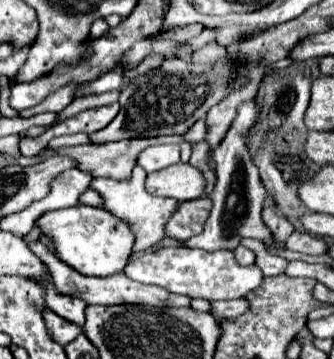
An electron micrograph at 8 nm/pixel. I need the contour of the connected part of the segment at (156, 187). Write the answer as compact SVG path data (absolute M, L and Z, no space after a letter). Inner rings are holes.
M177 163L155 173L149 173L145 189L159 197L189 201L205 195L205 177L197 167L189 163Z

